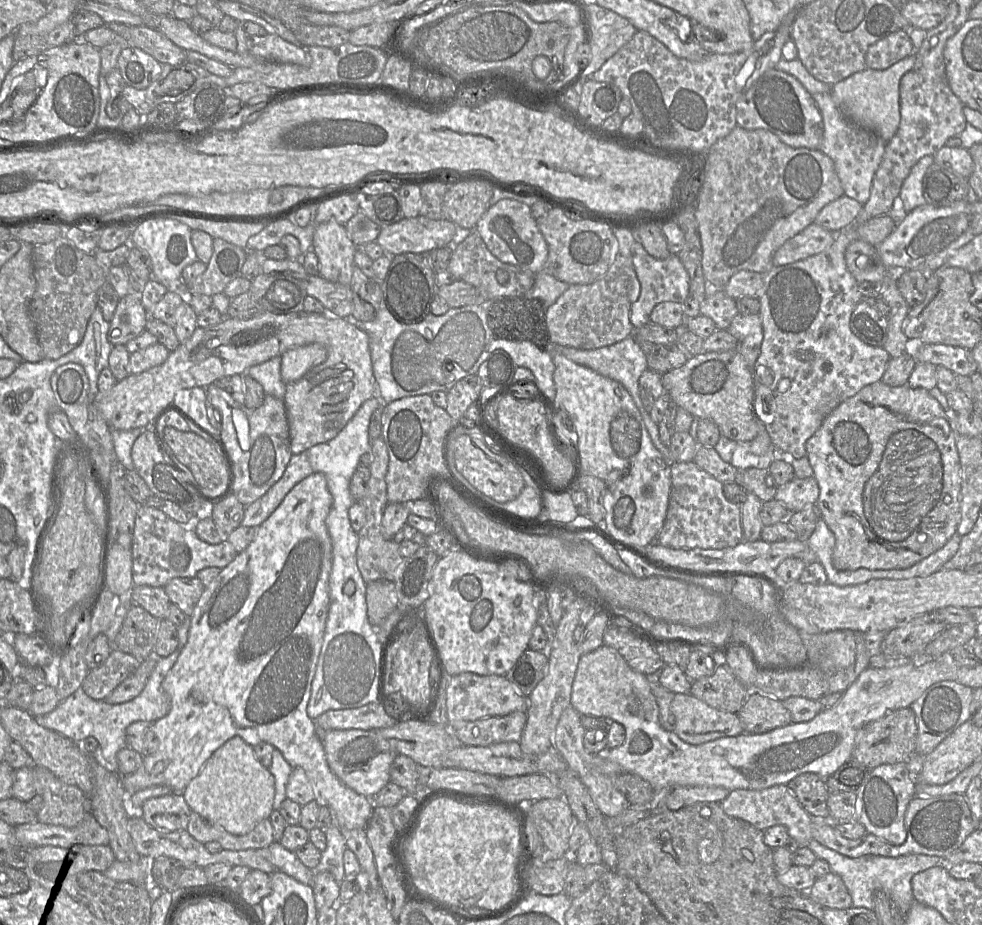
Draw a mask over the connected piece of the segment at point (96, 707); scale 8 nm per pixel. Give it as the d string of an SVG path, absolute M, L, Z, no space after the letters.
M186 617L181 626L178 627L179 644L176 650L166 657L158 658L145 687L132 700L120 704L109 704L104 700L92 699L79 687L67 698L60 701L49 713L35 716L36 722L45 728L70 738L74 742L82 742L87 737L94 737L98 741L106 761L106 769L110 772L118 773L117 753L127 746L126 728L136 721L154 723L166 716L170 711L170 700L162 688L162 681L186 645L190 625L190 617Z

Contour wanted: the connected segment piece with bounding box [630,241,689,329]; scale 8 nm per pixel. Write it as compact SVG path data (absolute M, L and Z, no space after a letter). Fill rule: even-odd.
M634 242L631 247L633 266L640 282L640 294L632 304L630 322L634 329L650 322L653 308L661 302L675 302L683 304L689 293L689 275L678 255L670 255L666 259L651 256L640 242Z

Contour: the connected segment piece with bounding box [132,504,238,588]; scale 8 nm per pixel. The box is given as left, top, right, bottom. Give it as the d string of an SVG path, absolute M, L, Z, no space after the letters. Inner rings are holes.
M139 504L132 538L132 580L134 586L163 587L174 578L192 578L207 567L225 568L237 556L233 545L224 540L212 545L202 541L192 527L179 524L160 509Z

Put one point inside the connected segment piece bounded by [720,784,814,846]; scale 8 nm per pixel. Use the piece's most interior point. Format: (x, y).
(775, 806)

